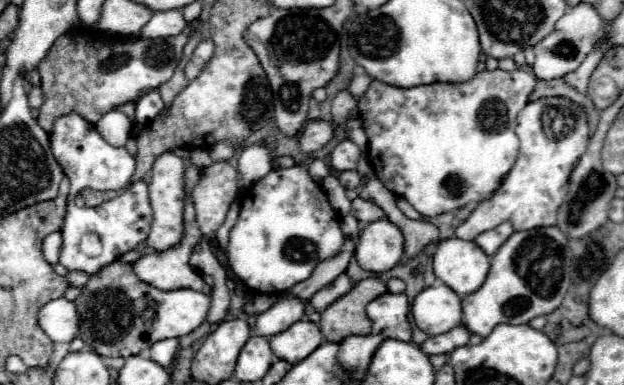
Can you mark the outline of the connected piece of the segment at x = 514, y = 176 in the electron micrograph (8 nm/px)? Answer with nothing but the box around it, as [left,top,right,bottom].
[455,96,589,240]

